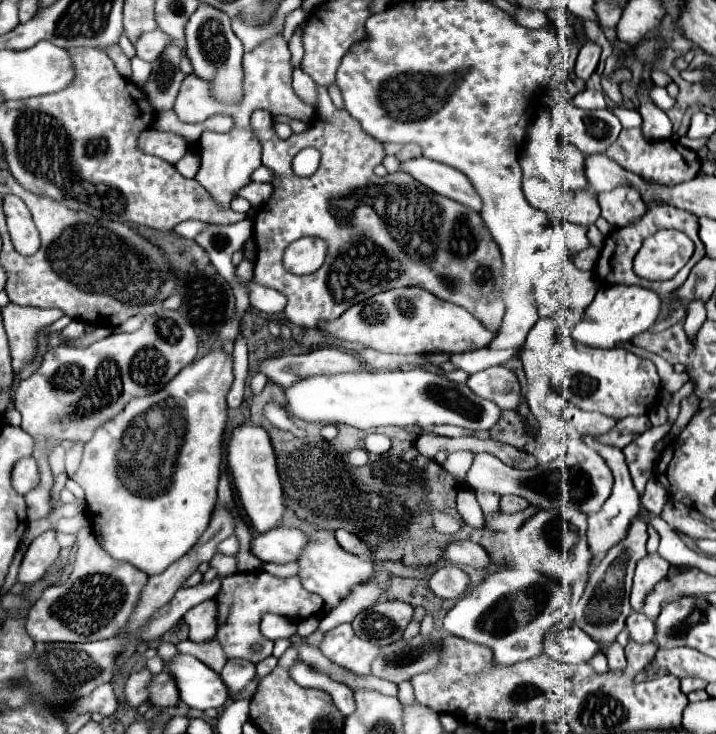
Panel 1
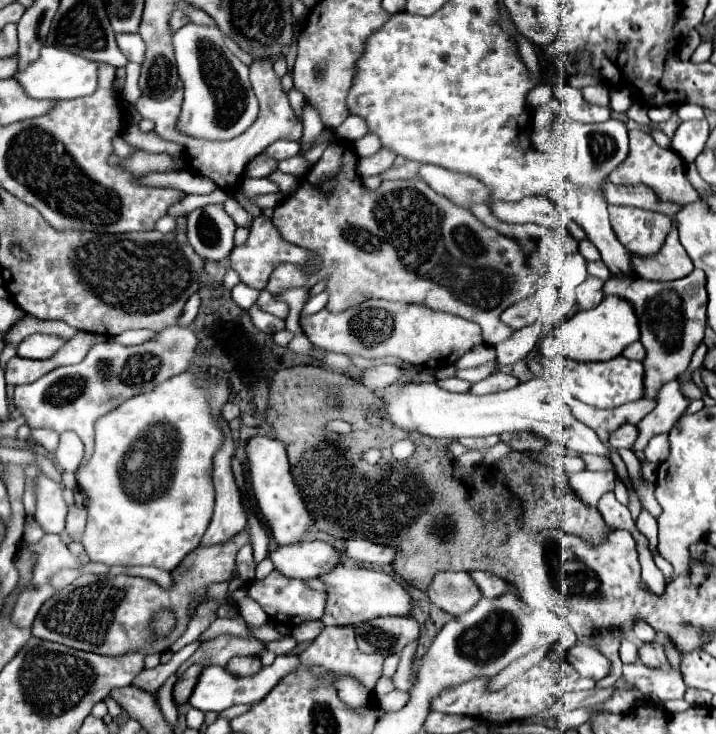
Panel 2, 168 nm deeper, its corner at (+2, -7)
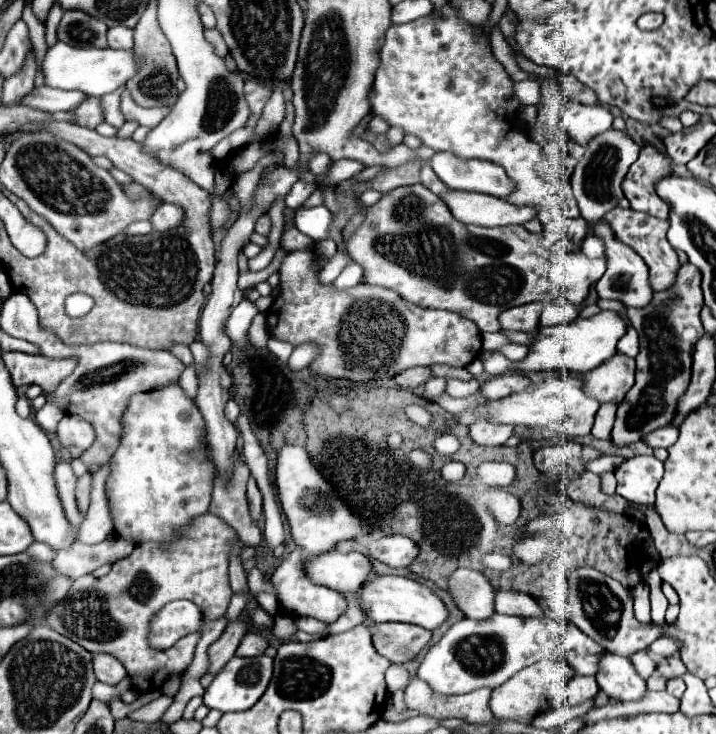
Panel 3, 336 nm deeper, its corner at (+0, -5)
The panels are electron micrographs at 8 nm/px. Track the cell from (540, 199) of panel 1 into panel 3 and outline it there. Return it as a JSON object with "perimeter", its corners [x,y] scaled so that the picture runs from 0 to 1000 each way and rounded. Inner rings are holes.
{"perimeter":[[[626,257],[615,263],[615,271],[623,277],[628,290],[642,304],[656,304],[670,309],[701,309],[701,307],[735,304],[749,296],[746,282],[723,282],[709,277],[707,271],[696,271],[676,263]]]}

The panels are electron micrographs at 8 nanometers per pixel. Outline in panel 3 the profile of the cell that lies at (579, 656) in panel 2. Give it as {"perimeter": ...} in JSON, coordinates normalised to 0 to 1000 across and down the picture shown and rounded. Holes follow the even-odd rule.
{"perimeter":[[[846,890],[838,901],[832,928],[855,955],[897,955],[902,947],[902,928],[888,917],[880,898],[858,890]]]}

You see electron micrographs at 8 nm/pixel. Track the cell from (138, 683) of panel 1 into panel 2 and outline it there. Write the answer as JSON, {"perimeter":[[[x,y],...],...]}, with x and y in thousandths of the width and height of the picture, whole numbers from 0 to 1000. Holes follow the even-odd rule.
{"perimeter":[[[271,873],[265,879],[260,879],[257,884],[251,884],[249,890],[240,892],[240,898],[232,903],[232,906],[221,906],[215,911],[201,911],[196,920],[190,920],[190,925],[184,928],[187,936],[198,939],[198,941],[207,941],[207,944],[218,944],[223,939],[223,933],[240,920],[246,917],[246,911],[271,890],[271,884],[277,881],[279,876]]]}

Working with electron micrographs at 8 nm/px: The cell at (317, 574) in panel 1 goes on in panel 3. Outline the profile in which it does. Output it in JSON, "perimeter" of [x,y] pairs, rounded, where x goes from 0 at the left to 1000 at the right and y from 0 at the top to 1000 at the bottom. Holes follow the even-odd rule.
{"perimeter":[[[528,783],[528,786],[517,789],[517,794],[511,794],[511,800],[506,800],[503,811],[506,811],[508,838],[522,849],[559,846],[559,849],[578,849],[598,860],[606,860],[626,843],[626,830],[623,830],[620,819],[601,800],[595,800],[584,792],[567,789],[567,786]]]}

